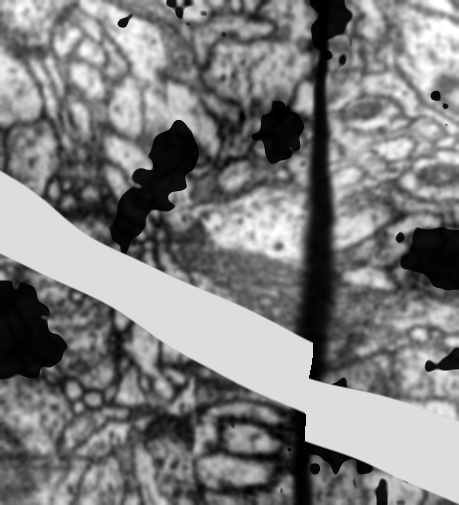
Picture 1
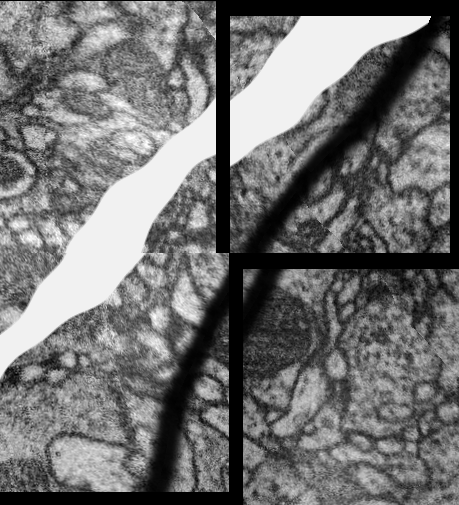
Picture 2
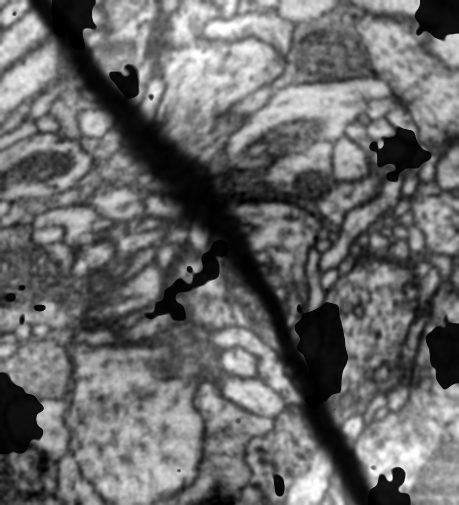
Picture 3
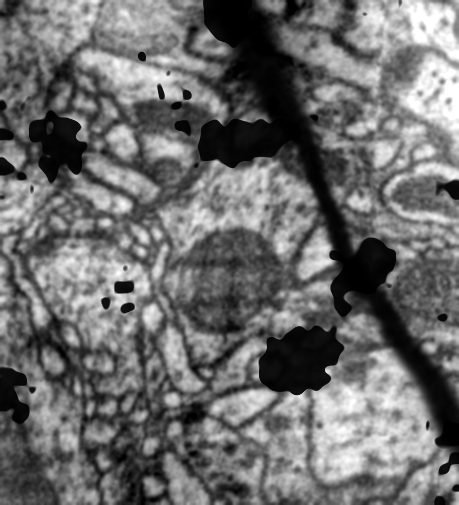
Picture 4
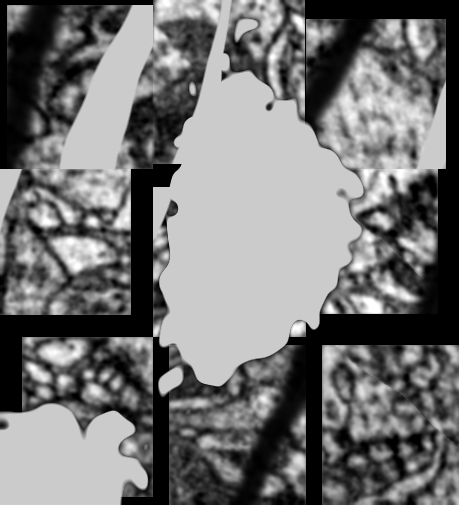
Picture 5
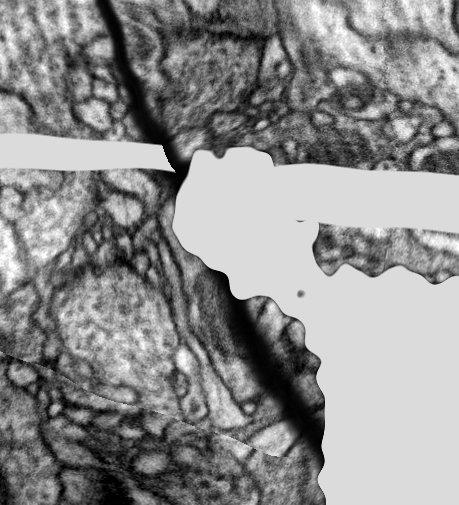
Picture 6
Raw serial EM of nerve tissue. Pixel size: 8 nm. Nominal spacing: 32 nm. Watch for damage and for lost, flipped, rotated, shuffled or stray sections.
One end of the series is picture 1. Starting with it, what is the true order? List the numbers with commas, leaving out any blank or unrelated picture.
1, 3, 2, 4, 6, 5

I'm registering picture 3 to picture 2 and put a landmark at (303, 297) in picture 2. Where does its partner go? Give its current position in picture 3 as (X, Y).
(279, 260)

